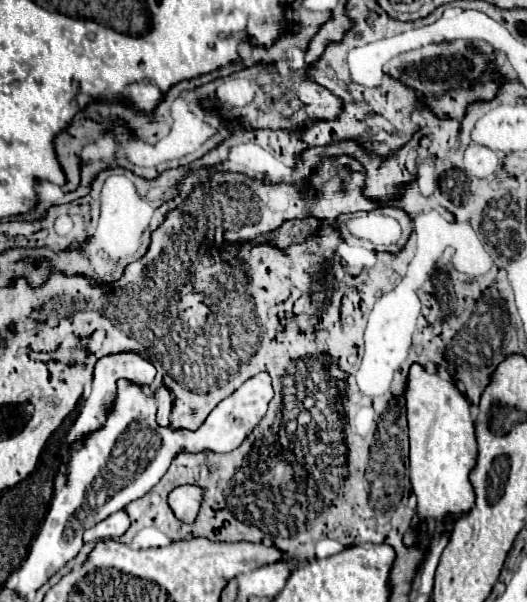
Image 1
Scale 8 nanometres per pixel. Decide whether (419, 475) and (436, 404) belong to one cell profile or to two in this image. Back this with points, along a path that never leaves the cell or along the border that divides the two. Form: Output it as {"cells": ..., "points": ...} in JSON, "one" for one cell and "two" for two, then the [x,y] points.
{"cells":"one","points":[[421,440]]}

